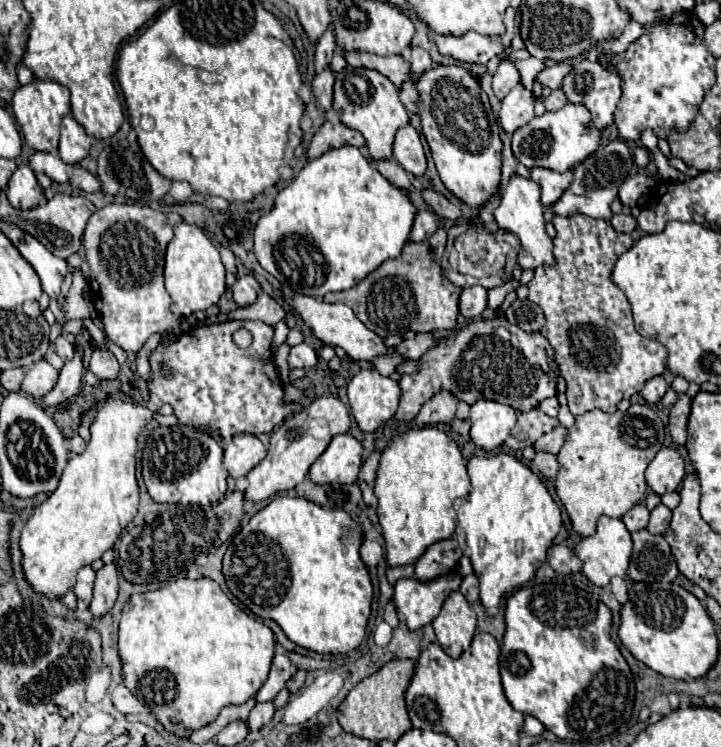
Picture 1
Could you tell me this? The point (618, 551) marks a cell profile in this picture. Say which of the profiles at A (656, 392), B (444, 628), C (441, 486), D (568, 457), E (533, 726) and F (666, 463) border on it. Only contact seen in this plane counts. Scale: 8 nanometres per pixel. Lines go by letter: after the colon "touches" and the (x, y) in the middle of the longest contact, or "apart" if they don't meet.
A: apart
B: apart
C: apart
D: touches (596, 524)
E: apart
F: apart

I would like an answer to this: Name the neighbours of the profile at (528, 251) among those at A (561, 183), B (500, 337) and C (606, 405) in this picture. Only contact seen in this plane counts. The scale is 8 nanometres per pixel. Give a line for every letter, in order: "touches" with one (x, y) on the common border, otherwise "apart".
A: touches (540, 192)
B: apart
C: touches (552, 255)

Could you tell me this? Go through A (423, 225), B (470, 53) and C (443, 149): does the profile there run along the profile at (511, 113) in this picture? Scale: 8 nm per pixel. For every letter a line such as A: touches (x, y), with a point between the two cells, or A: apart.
A: apart
B: apart
C: touches (498, 120)

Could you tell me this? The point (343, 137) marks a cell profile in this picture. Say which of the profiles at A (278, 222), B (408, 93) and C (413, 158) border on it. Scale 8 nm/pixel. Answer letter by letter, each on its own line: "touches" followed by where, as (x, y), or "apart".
A: touches (339, 147)
B: apart
C: apart

